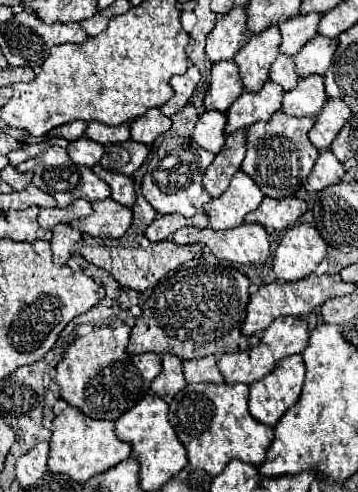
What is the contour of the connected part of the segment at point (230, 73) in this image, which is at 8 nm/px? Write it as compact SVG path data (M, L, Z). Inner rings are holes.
M234 60L218 62L210 72L210 86L204 96L204 110L226 112L230 104L244 92L238 66Z

